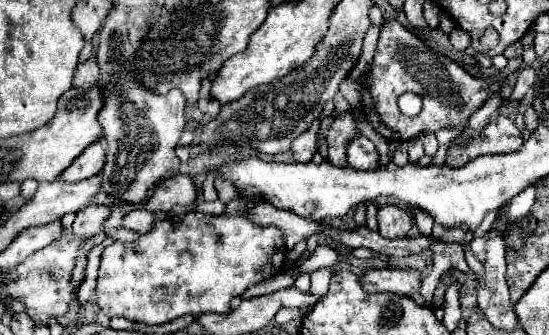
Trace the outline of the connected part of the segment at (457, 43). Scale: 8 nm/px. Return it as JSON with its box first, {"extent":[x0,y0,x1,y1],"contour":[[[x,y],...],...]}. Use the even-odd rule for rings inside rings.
{"extent":[449,28,471,50],"contour":[[[455,28],[451,34],[449,34],[449,40],[453,44],[455,50],[465,50],[469,44],[471,44],[471,38],[467,32],[463,32],[461,28]]]}

